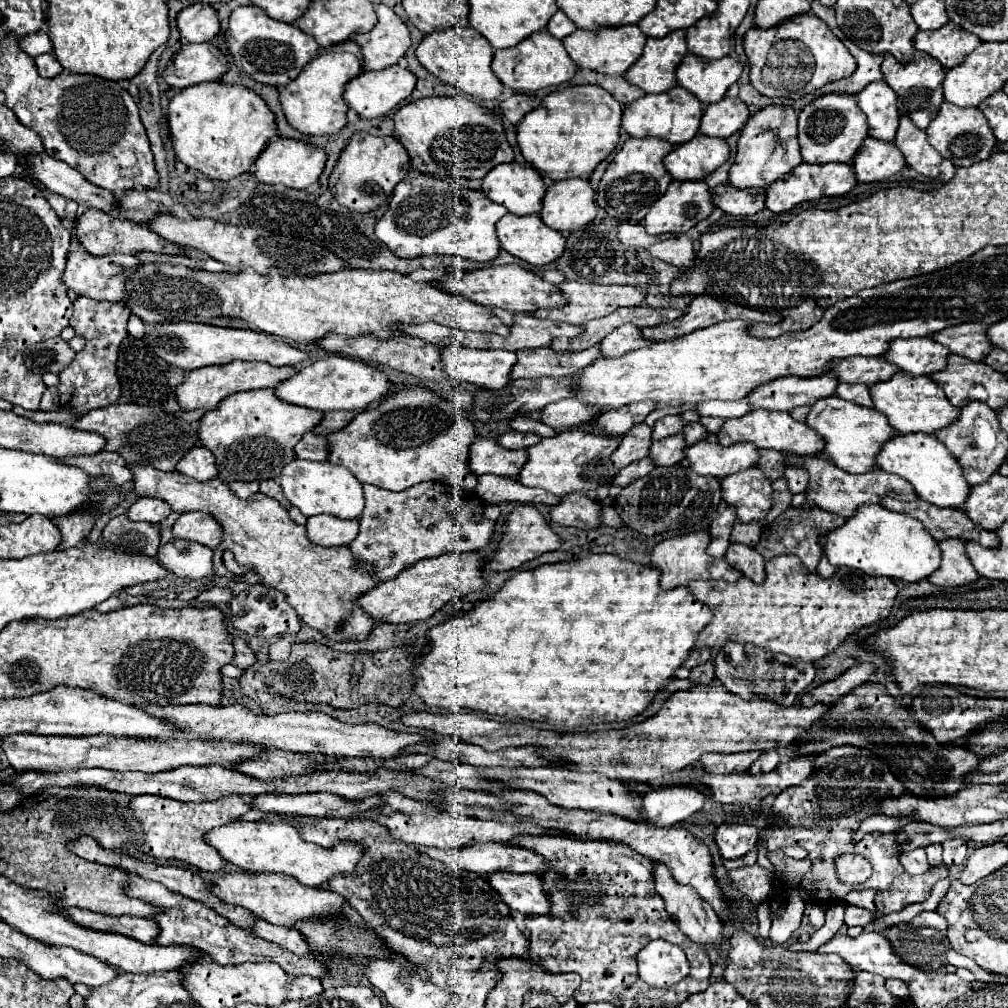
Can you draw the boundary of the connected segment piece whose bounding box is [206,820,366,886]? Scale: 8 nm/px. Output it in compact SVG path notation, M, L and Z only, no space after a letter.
M236 820L232 824L214 828L210 834L206 834L206 842L212 844L224 860L248 872L288 874L306 886L320 886L340 874L350 876L366 852L366 848L354 840L338 840L332 848L304 842L300 838L300 830L294 824L282 820L276 822Z

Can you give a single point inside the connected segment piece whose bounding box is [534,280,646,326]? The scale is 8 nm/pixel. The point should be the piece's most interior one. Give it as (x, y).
(584, 301)

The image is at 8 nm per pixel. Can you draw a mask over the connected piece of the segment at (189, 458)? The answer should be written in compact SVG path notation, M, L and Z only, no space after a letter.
M200 446L190 448L176 464L176 470L180 474L186 474L186 476L190 476L194 480L202 480L202 482L210 480L218 474L212 452L208 448L200 448Z

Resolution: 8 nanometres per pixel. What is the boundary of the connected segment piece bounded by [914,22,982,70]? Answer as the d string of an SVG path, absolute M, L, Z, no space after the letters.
M954 22L944 24L938 30L920 30L914 38L914 48L934 56L946 70L960 64L982 40Z

